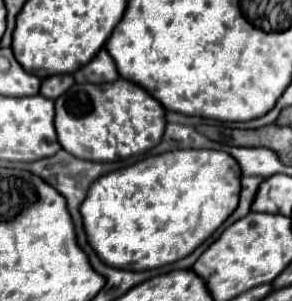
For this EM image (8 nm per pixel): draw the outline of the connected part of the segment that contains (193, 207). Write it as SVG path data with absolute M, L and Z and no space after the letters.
M172 150L102 176L80 206L96 254L116 268L152 270L188 256L236 208L240 168L226 152Z

